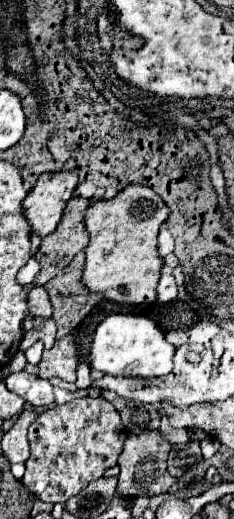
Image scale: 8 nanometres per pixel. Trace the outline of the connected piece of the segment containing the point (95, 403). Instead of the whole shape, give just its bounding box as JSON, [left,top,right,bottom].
[22,397,128,503]

